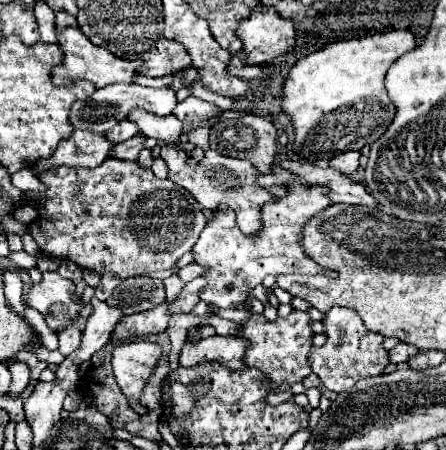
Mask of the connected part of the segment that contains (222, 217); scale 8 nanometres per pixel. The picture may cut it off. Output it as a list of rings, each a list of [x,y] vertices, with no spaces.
[[[290,180],[286,184],[288,194],[268,202],[260,210],[262,230],[250,238],[236,226],[236,214],[232,210],[212,212],[212,220],[206,222],[198,242],[192,248],[194,262],[204,268],[206,286],[200,292],[200,300],[212,302],[220,308],[234,308],[244,304],[250,290],[254,290],[266,276],[280,274],[320,274],[322,268],[310,260],[300,246],[300,232],[304,224],[318,212],[324,212],[332,200],[326,196],[326,188],[310,186],[304,180]]]

